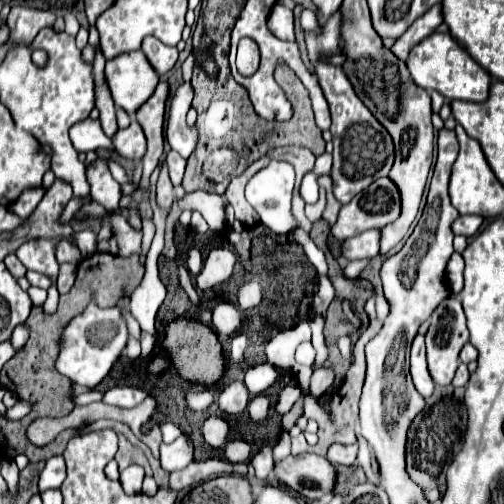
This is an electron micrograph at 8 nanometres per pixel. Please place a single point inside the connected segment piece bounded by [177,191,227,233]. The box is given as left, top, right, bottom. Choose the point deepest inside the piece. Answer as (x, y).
(214, 207)

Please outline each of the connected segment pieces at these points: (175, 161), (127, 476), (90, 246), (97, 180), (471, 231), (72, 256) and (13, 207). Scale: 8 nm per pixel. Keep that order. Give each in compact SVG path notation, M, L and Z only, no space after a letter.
M175 151L167 153L167 167L169 167L169 177L173 185L181 185L183 181L183 173L185 173L185 159L179 157Z
M139 465L127 467L127 469L120 472L119 480L128 495L140 493L143 483L143 467L139 467Z
M79 231L79 247L85 251L85 255L93 255L97 251L95 247L95 241L97 241L97 235L93 231Z
M97 161L87 169L87 179L91 185L91 197L105 205L109 213L113 213L119 207L121 201L121 185L111 177L105 161Z
M459 215L459 219L455 219L453 223L453 233L455 235L465 235L465 237L473 237L479 227L483 223L483 217L481 215Z
M59 241L57 249L55 249L55 257L59 263L79 263L81 255L79 249L75 245L71 245L69 241Z
M43 186L27 189L13 203L10 203L7 208L9 211L13 211L15 215L27 219L42 200L45 192L46 190Z

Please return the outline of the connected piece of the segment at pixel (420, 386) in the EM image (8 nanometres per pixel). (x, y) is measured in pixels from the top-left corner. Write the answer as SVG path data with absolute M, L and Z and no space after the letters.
M417 335L411 345L411 377L417 387L417 391L423 397L431 397L435 391L435 381L431 379L431 373L427 371L427 361L425 361L425 341L423 335Z

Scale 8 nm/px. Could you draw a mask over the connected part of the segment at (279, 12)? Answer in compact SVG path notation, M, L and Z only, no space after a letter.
M275 5L267 19L267 27L279 39L295 41L295 15L291 9L287 9L283 5Z

